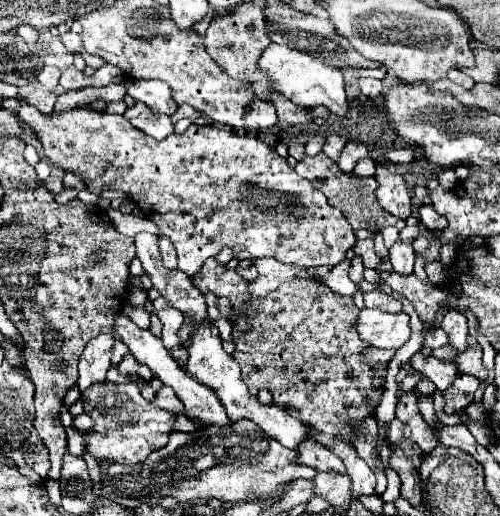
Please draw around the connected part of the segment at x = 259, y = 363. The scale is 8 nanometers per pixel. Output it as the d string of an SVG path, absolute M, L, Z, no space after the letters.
M216 258L206 260L200 274L192 282L200 292L214 292L220 298L232 300L232 314L228 318L232 324L232 340L236 344L232 356L242 368L244 384L248 388L270 390L274 396L274 404L278 404L278 408L286 408L290 416L298 416L300 420L306 420L310 428L314 428L316 432L314 440L342 458L346 472L352 478L354 498L358 494L372 494L376 476L368 468L368 464L358 456L352 440L354 440L354 426L374 416L384 390L374 384L376 380L382 380L378 372L362 360L364 350L370 346L362 344L362 338L358 336L358 332L354 332L354 320L358 320L358 308L354 300L350 296L340 296L332 292L318 278L302 278L302 276L296 276L290 282L280 284L266 298L256 298L248 290L250 282L244 280L236 268L228 268L220 264Z

